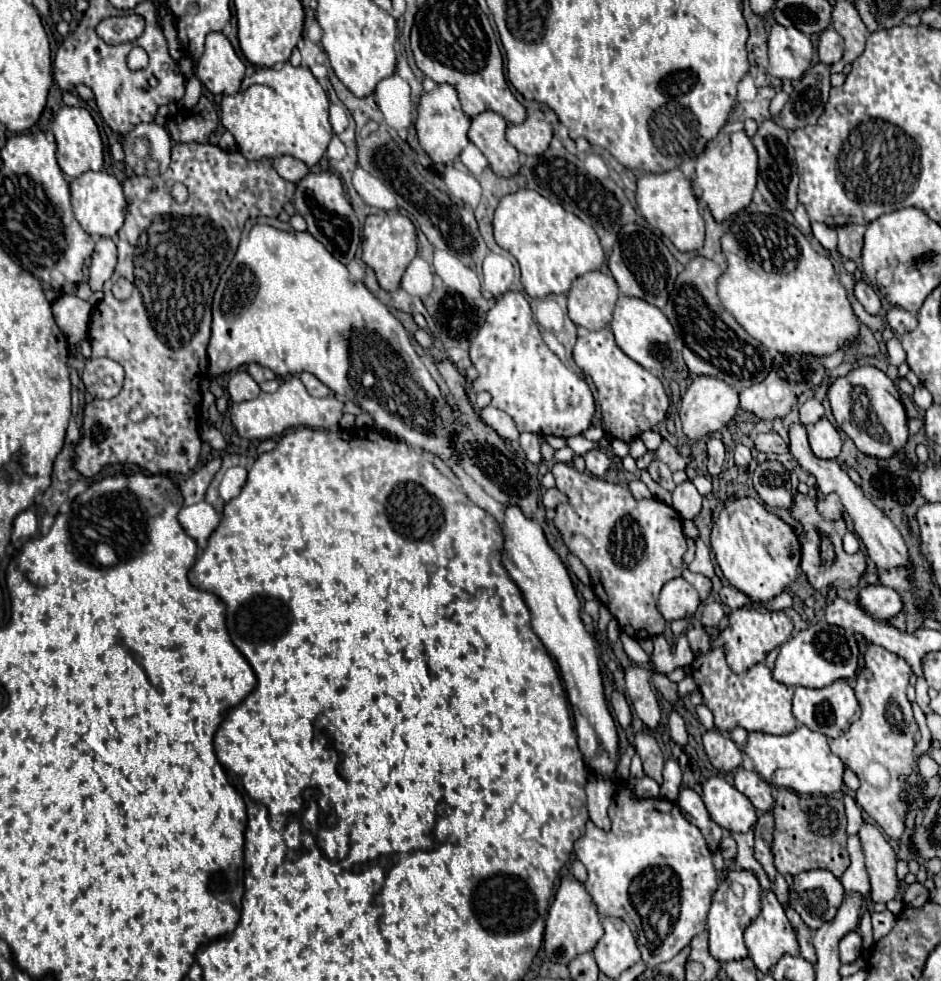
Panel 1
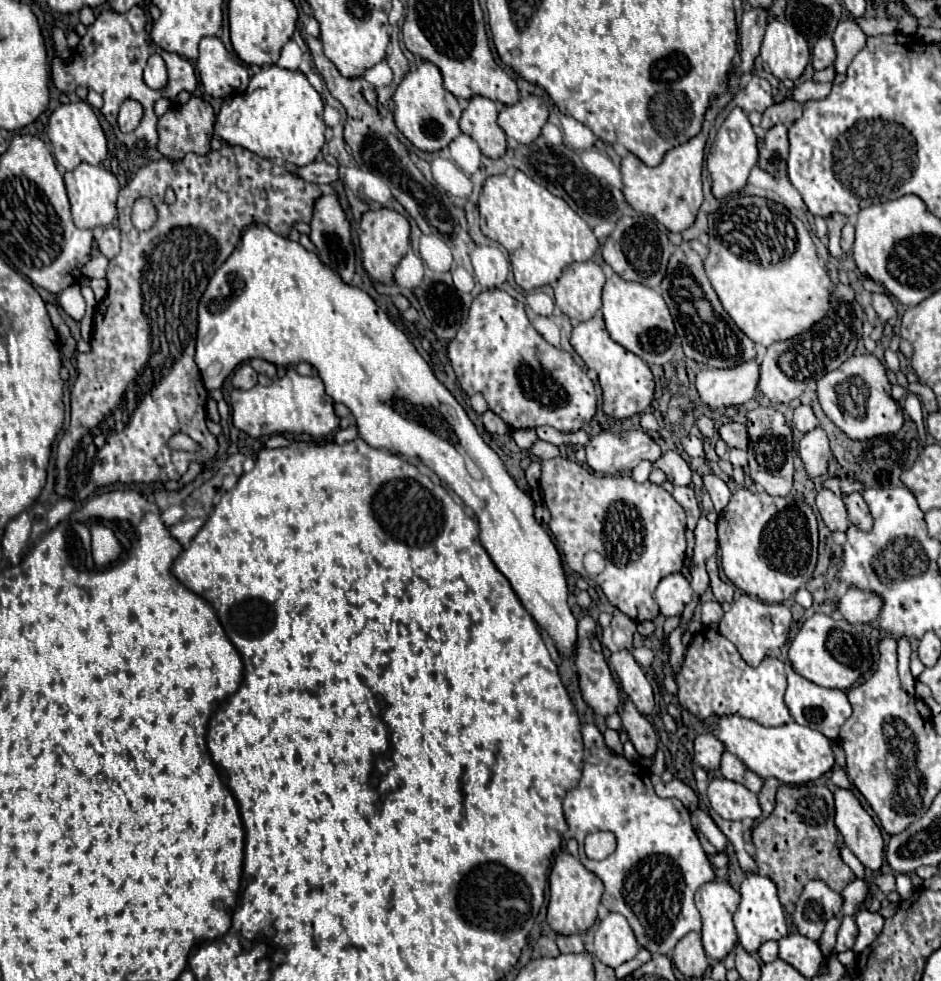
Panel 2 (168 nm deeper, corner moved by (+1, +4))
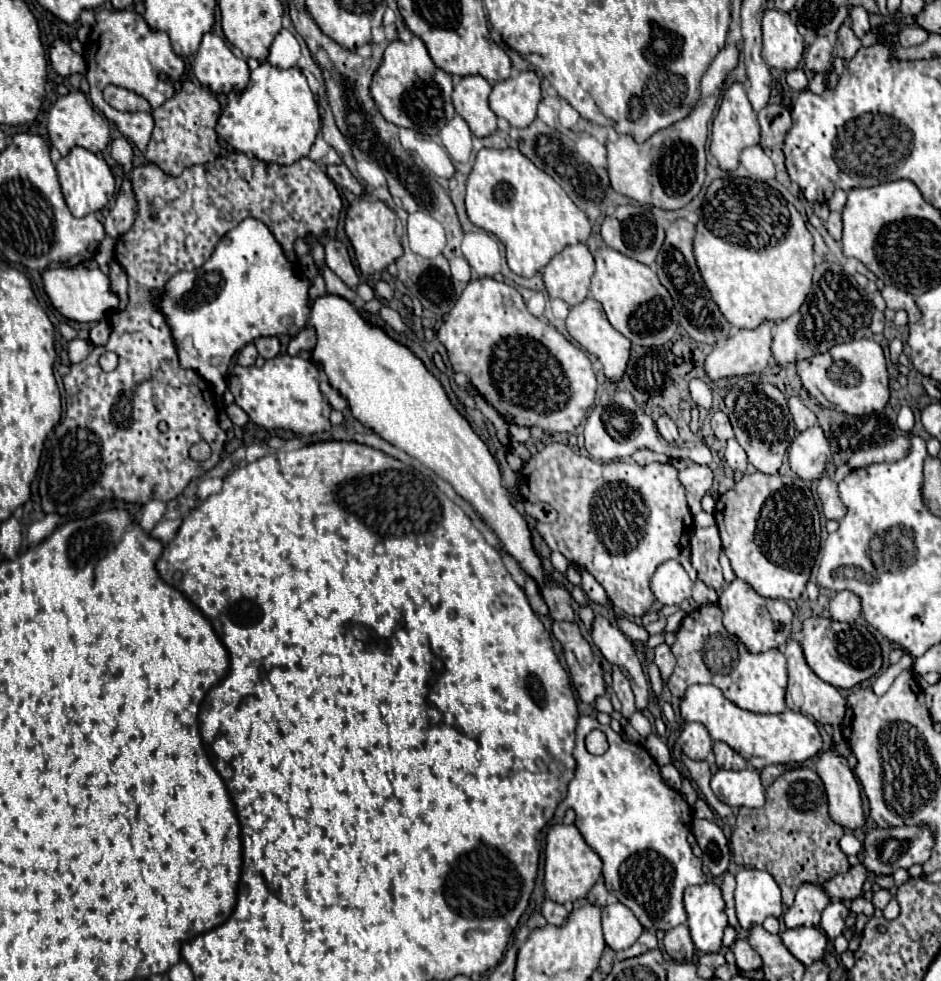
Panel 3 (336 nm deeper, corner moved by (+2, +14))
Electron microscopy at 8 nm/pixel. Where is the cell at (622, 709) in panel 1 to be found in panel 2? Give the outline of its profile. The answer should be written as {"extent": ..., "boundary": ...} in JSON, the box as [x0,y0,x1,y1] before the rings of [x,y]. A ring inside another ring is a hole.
{"extent":[574,616,620,716],"boundary":[[[586,616],[578,622],[578,644],[576,644],[574,660],[578,664],[580,688],[582,688],[584,700],[598,714],[612,716],[612,714],[616,714],[616,710],[620,706],[620,690],[610,674],[604,654],[594,652],[590,646],[590,640],[596,630],[600,630],[600,628],[598,628],[596,620],[592,620],[590,616]]]}

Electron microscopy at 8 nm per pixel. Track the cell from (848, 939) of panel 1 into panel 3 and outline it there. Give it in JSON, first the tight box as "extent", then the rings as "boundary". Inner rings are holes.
{"extent":[821,902,849,938],"boundary":[[[829,902],[829,906],[821,914],[821,928],[829,938],[837,938],[843,934],[845,918],[849,916],[849,908],[843,902]]]}

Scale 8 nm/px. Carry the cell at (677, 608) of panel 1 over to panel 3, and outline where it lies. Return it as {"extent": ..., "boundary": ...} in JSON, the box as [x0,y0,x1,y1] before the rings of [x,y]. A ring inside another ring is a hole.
{"extent":[651,560,691,606],"boundary":[[[677,560],[663,562],[651,578],[651,590],[663,606],[679,606],[691,598],[691,586],[691,578]]]}

